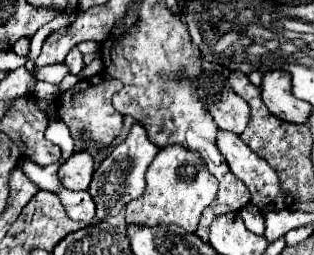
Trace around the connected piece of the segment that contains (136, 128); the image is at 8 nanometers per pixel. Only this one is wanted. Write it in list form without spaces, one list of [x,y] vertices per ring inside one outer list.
[[[134,122],[132,128],[130,128],[130,134],[112,150],[110,156],[106,156],[106,160],[102,160],[96,166],[94,182],[90,184],[88,192],[94,198],[94,204],[98,208],[96,216],[100,220],[104,220],[104,218],[108,218],[112,214],[118,214],[118,210],[124,204],[128,204],[128,202],[132,202],[132,200],[136,200],[136,198],[140,198],[144,194],[144,186],[146,186],[144,172],[150,166],[150,162],[154,160],[158,150],[160,148],[146,134],[146,126],[142,126],[142,122]]]

